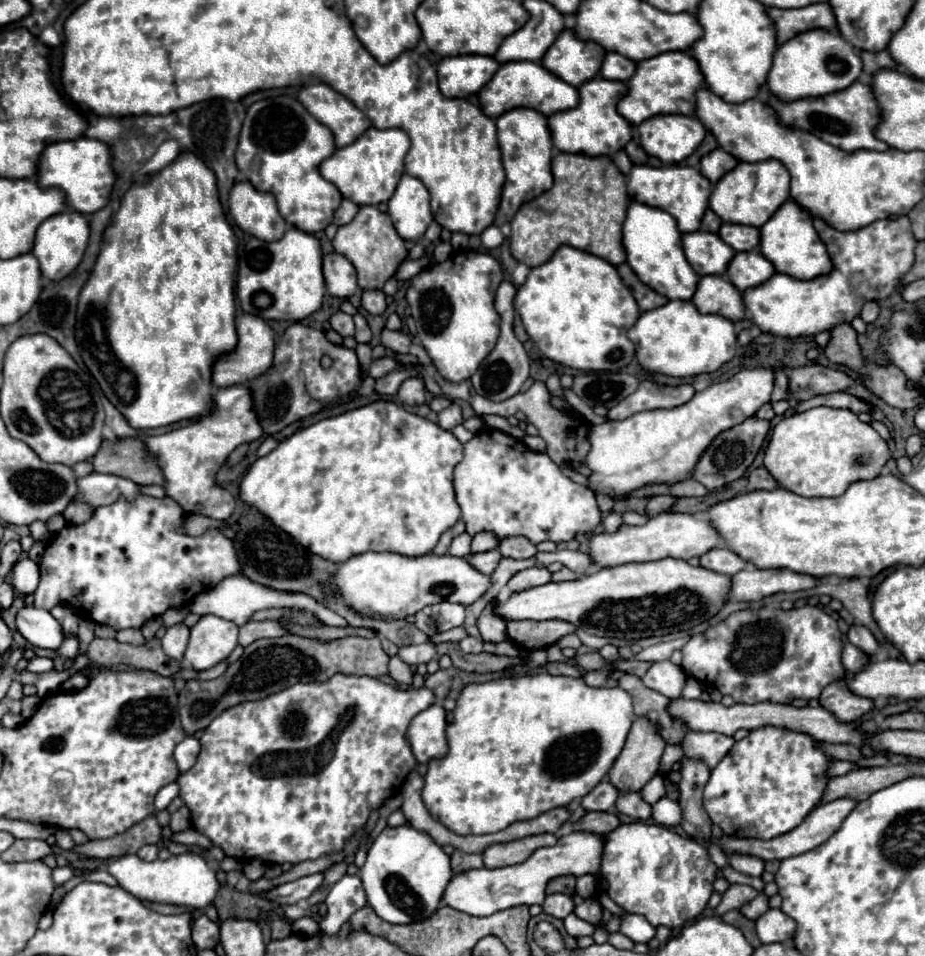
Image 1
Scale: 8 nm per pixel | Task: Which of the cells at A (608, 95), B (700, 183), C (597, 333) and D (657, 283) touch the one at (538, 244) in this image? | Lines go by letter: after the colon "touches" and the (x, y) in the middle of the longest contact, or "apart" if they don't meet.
A: touches (585, 154)
B: touches (626, 188)
C: touches (580, 250)
D: touches (621, 232)

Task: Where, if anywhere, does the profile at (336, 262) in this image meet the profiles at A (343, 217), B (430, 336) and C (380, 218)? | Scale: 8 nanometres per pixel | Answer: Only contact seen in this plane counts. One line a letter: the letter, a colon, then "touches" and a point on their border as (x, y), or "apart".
A: apart
B: apart
C: touches (352, 266)

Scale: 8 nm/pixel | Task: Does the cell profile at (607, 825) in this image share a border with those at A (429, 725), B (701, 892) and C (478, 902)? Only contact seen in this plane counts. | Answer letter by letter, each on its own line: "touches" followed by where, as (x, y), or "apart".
A: apart
B: touches (612, 829)
C: touches (587, 832)

